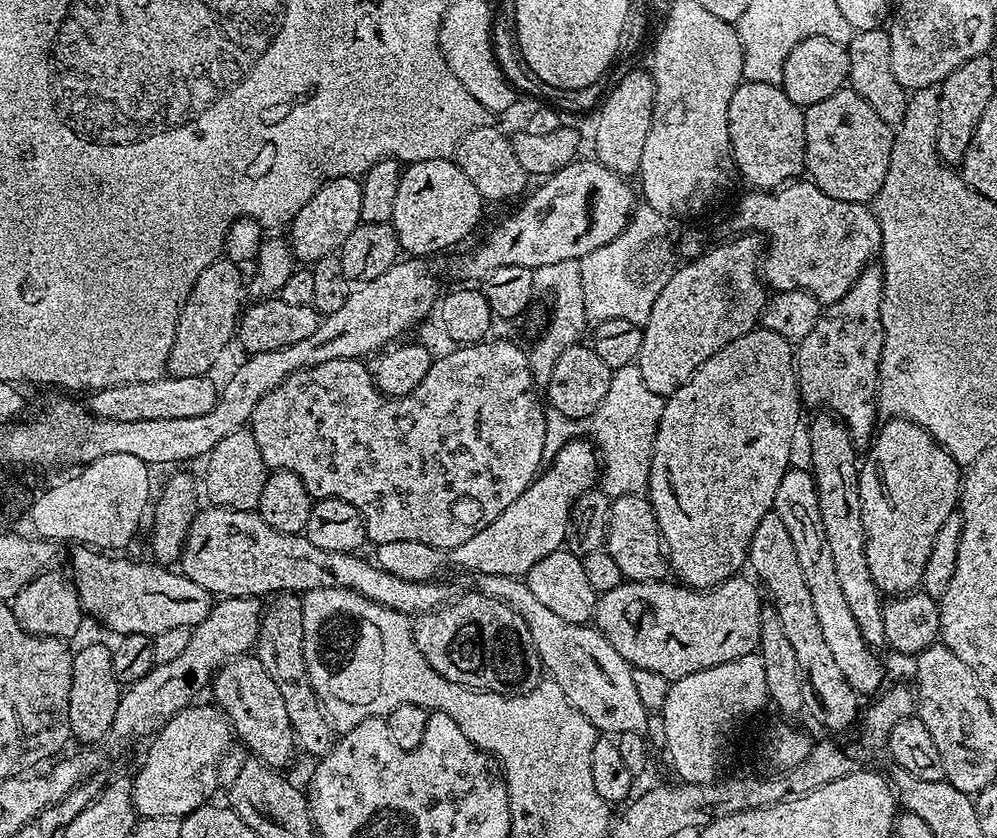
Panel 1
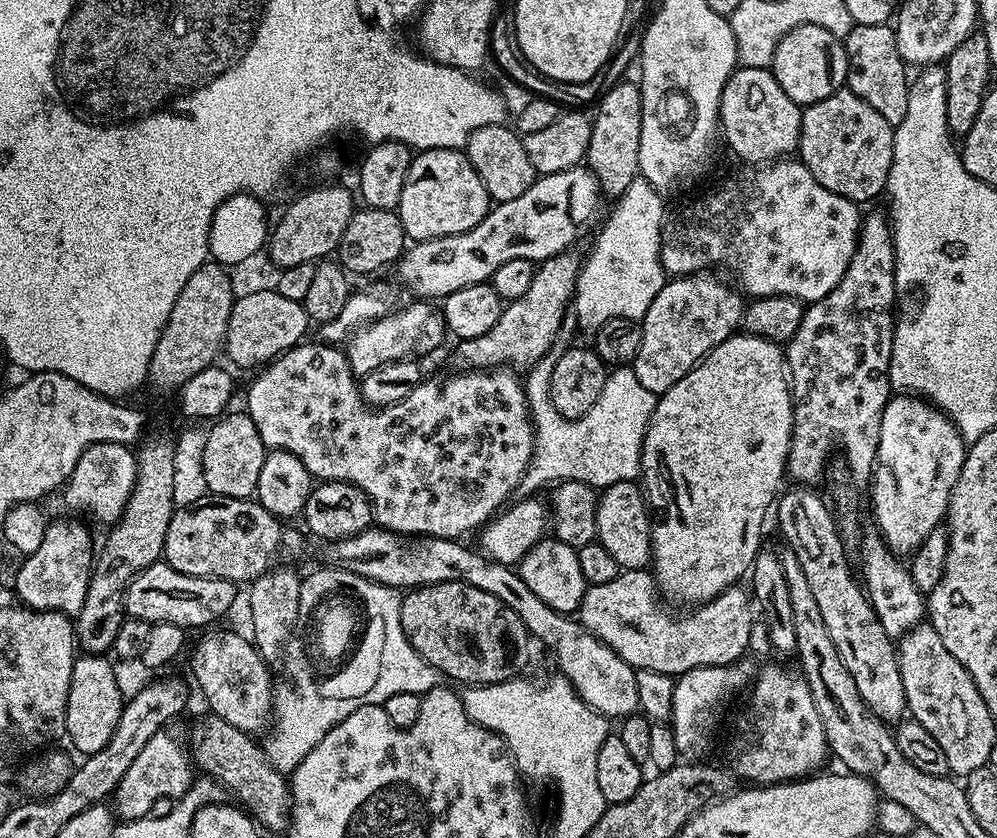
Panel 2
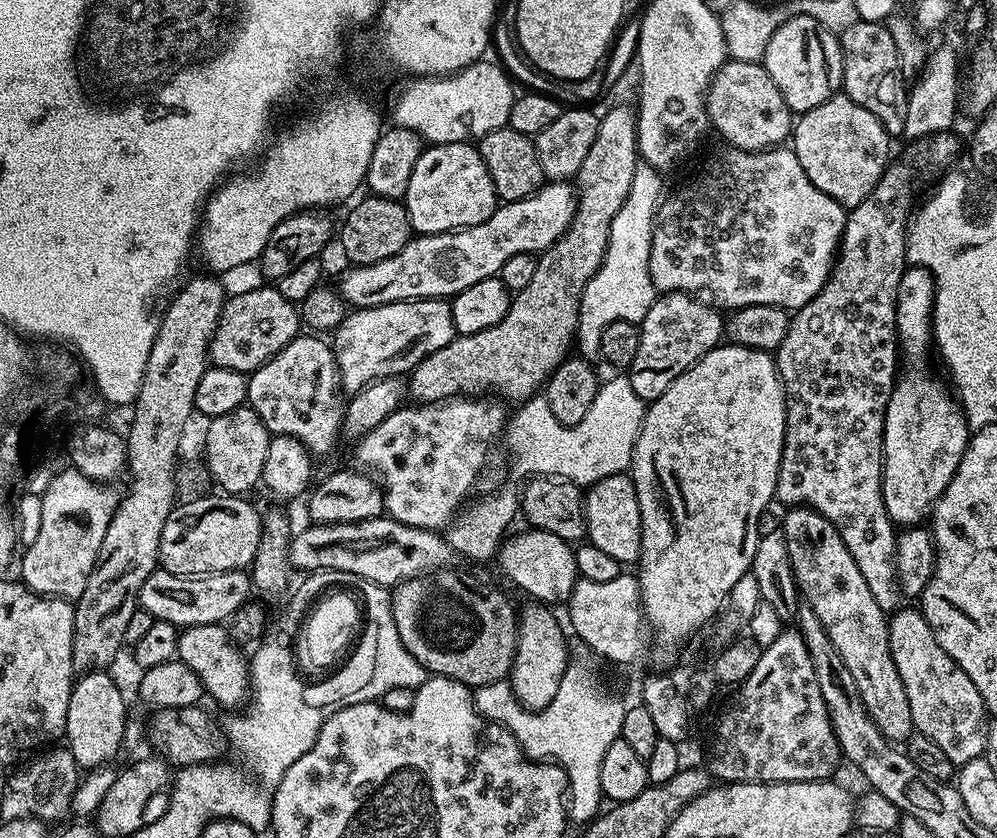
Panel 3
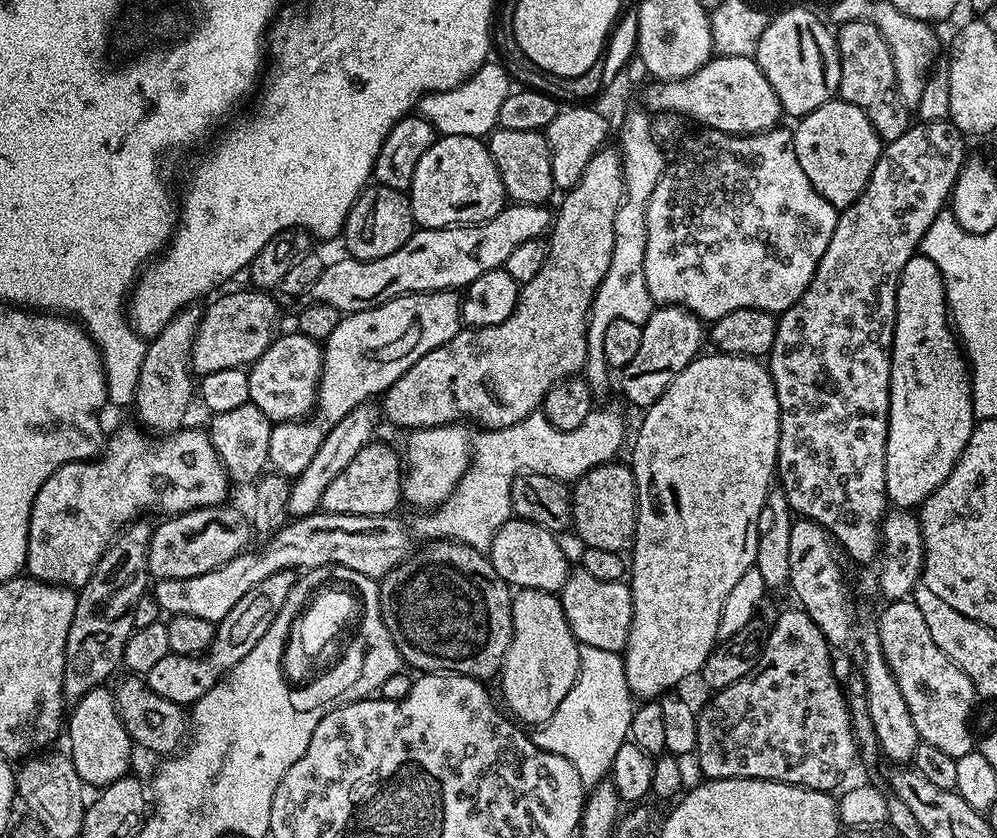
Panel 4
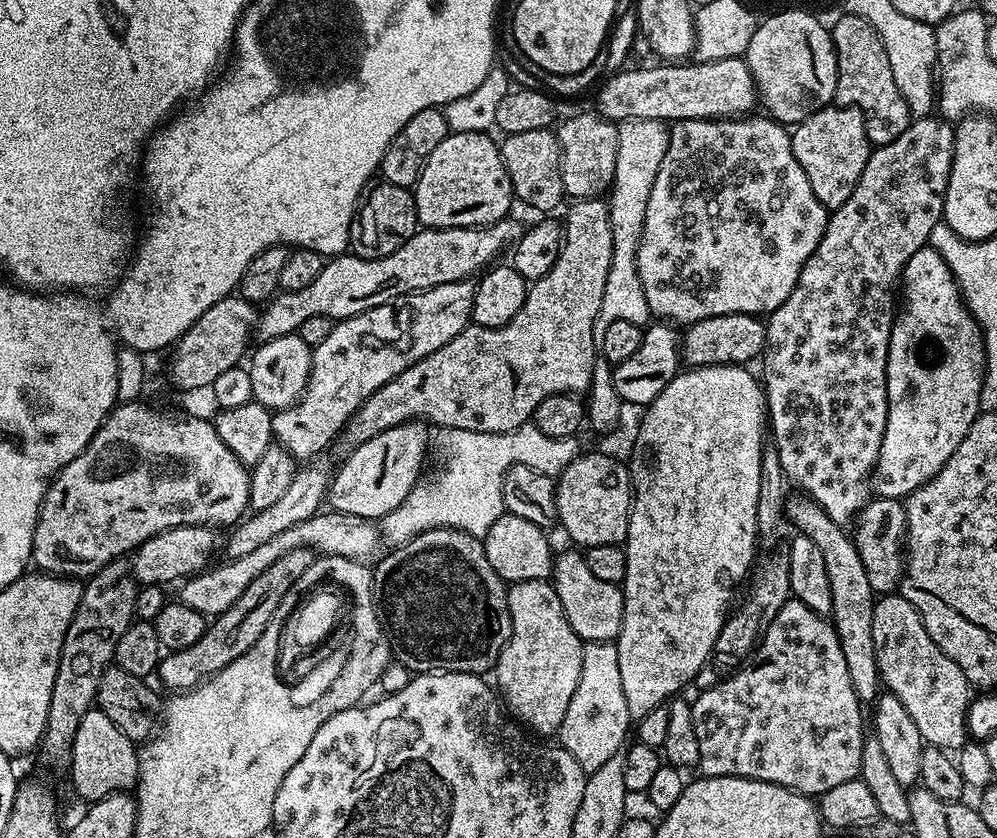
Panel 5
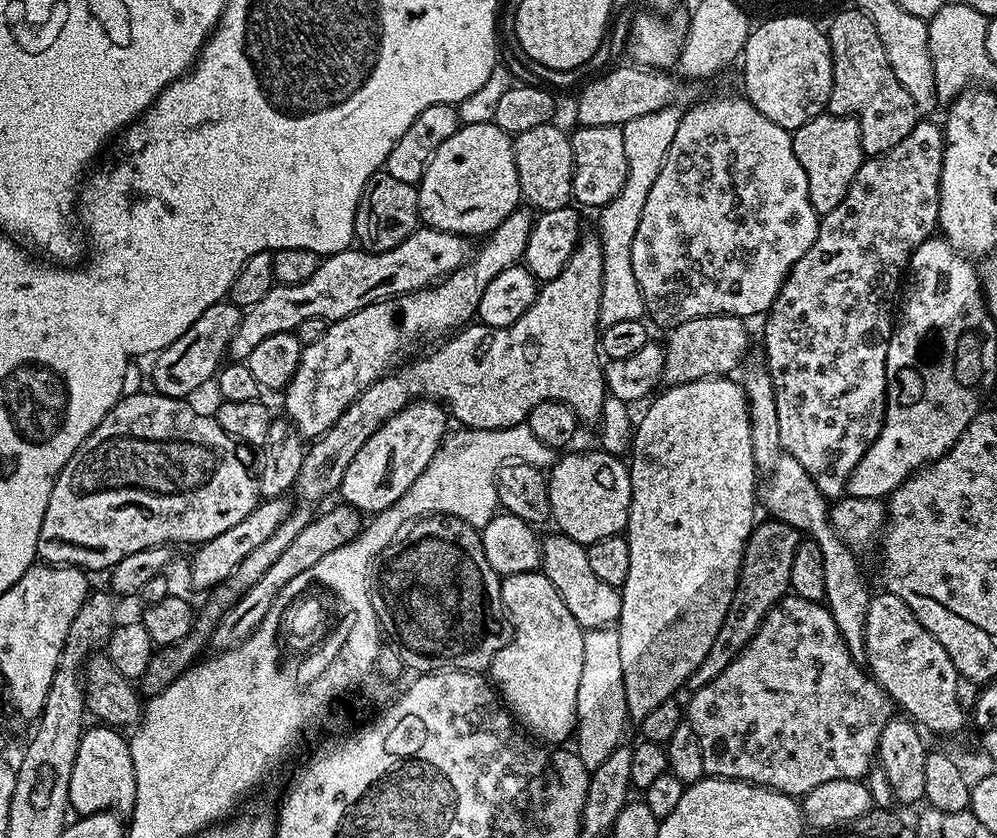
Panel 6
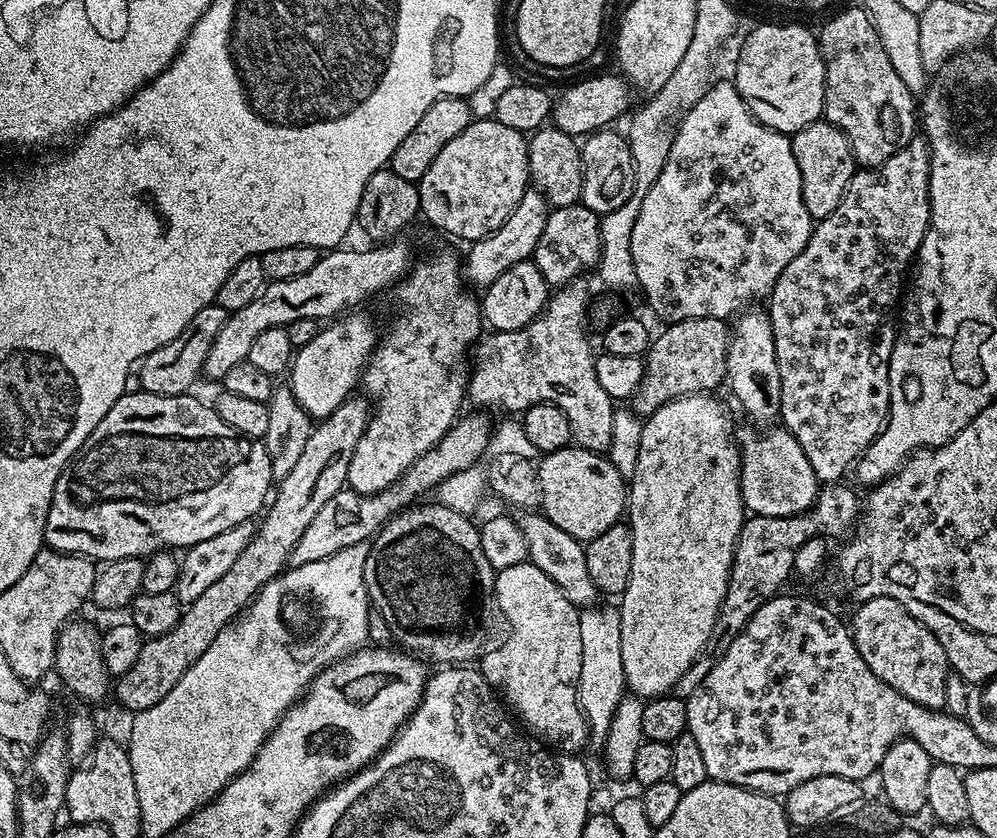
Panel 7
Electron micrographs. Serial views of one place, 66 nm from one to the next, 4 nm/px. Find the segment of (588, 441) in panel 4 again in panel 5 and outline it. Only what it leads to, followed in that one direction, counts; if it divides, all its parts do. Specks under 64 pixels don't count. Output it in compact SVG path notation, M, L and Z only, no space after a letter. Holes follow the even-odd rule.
M531 422L512 432L441 428L435 433L434 440L440 443L440 469L429 480L424 478L417 482L402 503L382 517L378 527L385 541L413 540L418 534L435 528L457 528L483 538L490 526L505 515L502 482L510 466L525 464L556 478L582 452L576 436L546 438L546 434Z

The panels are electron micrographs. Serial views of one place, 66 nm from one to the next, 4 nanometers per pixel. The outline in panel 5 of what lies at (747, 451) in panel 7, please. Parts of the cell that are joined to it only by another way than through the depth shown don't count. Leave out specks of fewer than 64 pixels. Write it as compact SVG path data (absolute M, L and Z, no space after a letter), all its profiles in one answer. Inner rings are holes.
M803 494L789 495L788 504L784 507L787 523L796 527L801 536L810 538L822 550L822 558L826 558L826 576L830 578L830 594L832 595L832 624L838 634L838 642L842 646L842 655L846 658L846 670L850 670L850 680L854 682L854 690L862 702L875 701L882 688L878 662L874 654L874 606L878 596L870 586L870 578L866 574L866 566L862 566L862 558L856 549L856 541L848 536L843 527L834 523L810 497Z

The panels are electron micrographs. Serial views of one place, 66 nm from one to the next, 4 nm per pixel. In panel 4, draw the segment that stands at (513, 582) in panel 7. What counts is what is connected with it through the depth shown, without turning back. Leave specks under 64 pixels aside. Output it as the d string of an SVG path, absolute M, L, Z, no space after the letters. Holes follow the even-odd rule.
M519 589L512 598L512 641L508 653L504 656L504 667L498 673L500 688L504 691L505 702L508 703L507 711L521 725L545 724L554 714L554 710L558 710L562 698L570 694L570 686L574 686L579 669L580 644L566 622L559 595L546 590Z

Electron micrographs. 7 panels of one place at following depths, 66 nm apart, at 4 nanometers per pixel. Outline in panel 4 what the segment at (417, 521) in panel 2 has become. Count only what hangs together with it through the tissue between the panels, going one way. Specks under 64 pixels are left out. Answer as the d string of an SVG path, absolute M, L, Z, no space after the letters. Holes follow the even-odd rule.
M298 330L277 335L272 345L247 369L250 382L248 399L273 424L300 422L316 407L316 391L320 389L323 351L317 341L306 338ZM463 423L438 424L429 428L414 428L407 433L402 448L402 500L406 505L413 504L416 510L431 510L437 508L451 494L454 486L466 474L470 459L470 435Z

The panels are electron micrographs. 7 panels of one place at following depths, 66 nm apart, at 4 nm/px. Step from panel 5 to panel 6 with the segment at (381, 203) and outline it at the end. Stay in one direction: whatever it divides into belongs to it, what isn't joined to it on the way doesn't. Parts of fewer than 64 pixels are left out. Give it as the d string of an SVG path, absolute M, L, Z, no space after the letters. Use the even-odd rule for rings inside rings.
M386 170L373 174L366 182L356 207L355 239L359 247L366 252L385 252L394 250L398 242L416 231L420 220L420 193L417 185L390 178Z

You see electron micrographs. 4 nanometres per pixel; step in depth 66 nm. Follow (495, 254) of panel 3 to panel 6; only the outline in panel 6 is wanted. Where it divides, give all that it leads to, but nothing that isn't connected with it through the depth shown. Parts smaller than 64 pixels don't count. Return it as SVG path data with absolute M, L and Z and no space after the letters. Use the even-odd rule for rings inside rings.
M420 226L402 242L398 242L394 250L385 252L349 250L333 256L325 256L321 259L318 270L314 270L314 275L306 278L306 282L298 282L298 286L273 283L266 298L254 302L254 306L247 308L240 317L240 329L236 331L232 343L228 346L228 356L236 362L247 361L250 350L256 349L265 338L270 338L270 334L295 332L299 324L306 322L306 318L320 316L329 322L341 320L379 300L391 300L394 296L405 296L408 292L429 287L464 265L465 260L470 256L468 244L469 241L465 237L457 236L454 232L443 232L437 228Z

